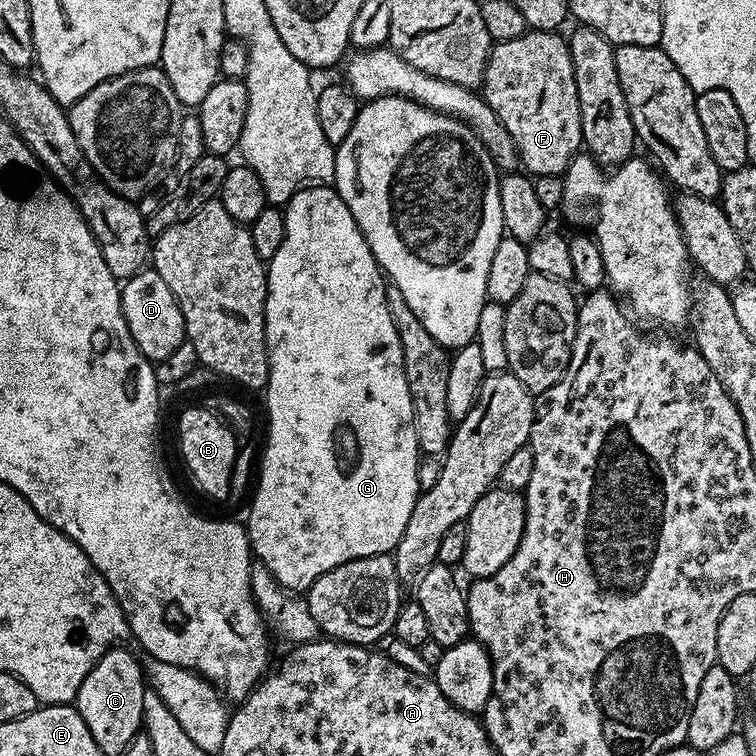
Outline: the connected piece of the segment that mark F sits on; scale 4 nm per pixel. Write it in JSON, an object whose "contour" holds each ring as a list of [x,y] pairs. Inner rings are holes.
{"contour":[[[529,30],[513,40],[499,41],[488,55],[482,95],[514,138],[523,171],[533,177],[563,176],[584,142],[578,86],[574,86],[565,37]]]}

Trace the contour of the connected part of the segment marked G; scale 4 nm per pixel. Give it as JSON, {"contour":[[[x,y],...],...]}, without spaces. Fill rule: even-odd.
{"contour":[[[332,186],[299,188],[288,200],[283,213],[286,238],[282,238],[278,254],[274,254],[274,258],[266,264],[268,297],[264,307],[264,333],[268,343],[268,445],[264,448],[264,461],[260,464],[260,485],[256,488],[252,509],[248,512],[246,531],[251,555],[264,564],[270,574],[274,574],[280,587],[293,594],[304,594],[319,576],[326,574],[326,570],[334,570],[334,566],[342,566],[346,562],[367,556],[383,556],[396,549],[402,538],[402,530],[406,530],[406,522],[410,522],[414,502],[421,493],[418,486],[418,466],[422,453],[414,430],[414,410],[410,386],[404,373],[402,346],[398,330],[394,330],[388,299],[384,293],[386,277],[376,263],[362,230],[358,230],[354,214],[350,214],[346,202],[342,202]]]}

